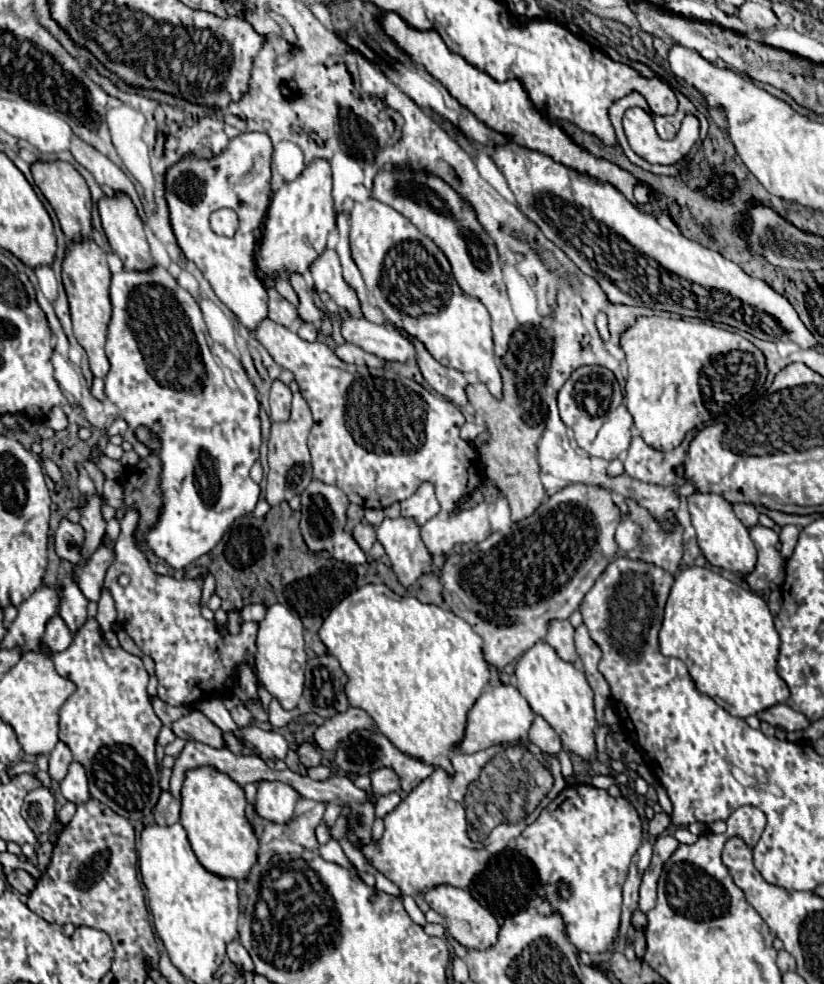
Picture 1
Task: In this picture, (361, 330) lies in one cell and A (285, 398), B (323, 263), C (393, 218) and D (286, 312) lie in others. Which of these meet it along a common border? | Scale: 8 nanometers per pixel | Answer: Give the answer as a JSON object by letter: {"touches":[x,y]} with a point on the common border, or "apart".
{"A":"apart","B":{"touches":[354,316]},"C":{"touches":[400,331]},"D":"apart"}

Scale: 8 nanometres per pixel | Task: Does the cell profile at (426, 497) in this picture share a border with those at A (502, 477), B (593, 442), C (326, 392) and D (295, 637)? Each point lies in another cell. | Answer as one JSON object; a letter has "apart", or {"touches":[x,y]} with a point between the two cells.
{"A":"apart","B":"apart","C":{"touches":[436,497]},"D":"apart"}

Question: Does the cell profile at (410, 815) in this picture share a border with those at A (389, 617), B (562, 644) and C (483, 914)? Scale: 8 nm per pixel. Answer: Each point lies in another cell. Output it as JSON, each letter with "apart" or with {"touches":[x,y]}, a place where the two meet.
{"A":{"touches":[450,763]},"B":"apart","C":{"touches":[447,884]}}

